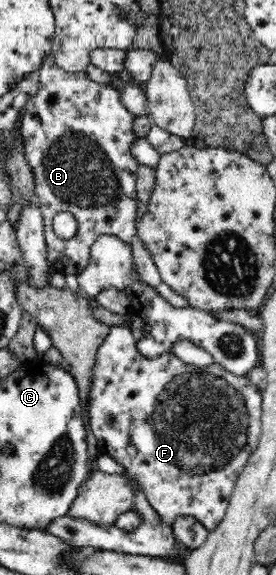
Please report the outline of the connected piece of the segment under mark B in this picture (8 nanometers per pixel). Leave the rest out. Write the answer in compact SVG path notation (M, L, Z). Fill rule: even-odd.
M52 54L47 55L38 70L39 88L24 107L18 129L22 139L24 158L32 168L36 185L36 197L45 225L45 242L48 252L48 266L54 273L78 276L89 265L91 247L94 242L105 235L113 235L122 242L128 242L135 258L135 273L140 282L152 286L172 306L183 308L189 305L188 300L178 295L160 277L155 262L142 240L138 240L136 221L138 199L136 194L136 172L139 171L139 162L131 155L132 144L137 141L135 133L135 119L121 102L120 92L115 83L100 84L88 78L84 71L72 73L64 71L56 65ZM59 211L72 213L78 222L76 234L70 239L62 239L52 228L52 219Z

